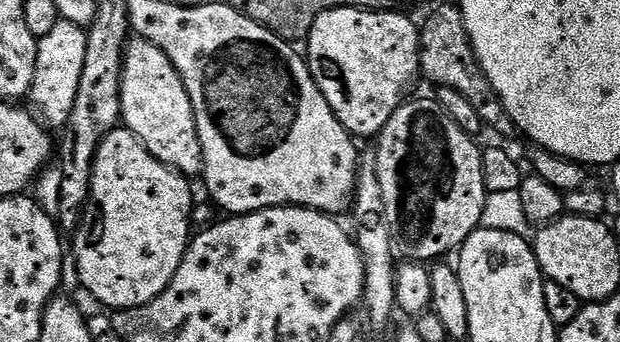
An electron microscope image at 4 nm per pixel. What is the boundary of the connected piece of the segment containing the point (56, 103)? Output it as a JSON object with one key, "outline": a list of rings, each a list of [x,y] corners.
{"outline":[[[59,19],[48,35],[38,38],[36,71],[28,97],[34,100],[33,108],[51,130],[65,130],[72,115],[72,107],[76,107],[76,93],[80,91],[80,77],[84,75],[86,35],[87,30],[83,26]]]}

